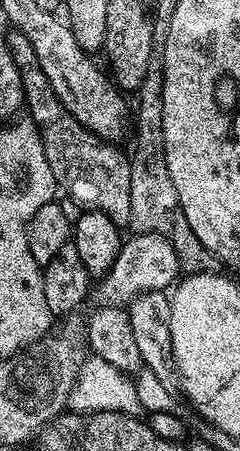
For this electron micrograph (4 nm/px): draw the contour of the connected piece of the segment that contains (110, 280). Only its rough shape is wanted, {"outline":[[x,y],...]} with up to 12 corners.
{"outline":[[131,233],[97,283],[102,306],[126,308],[179,281],[164,236]]}

